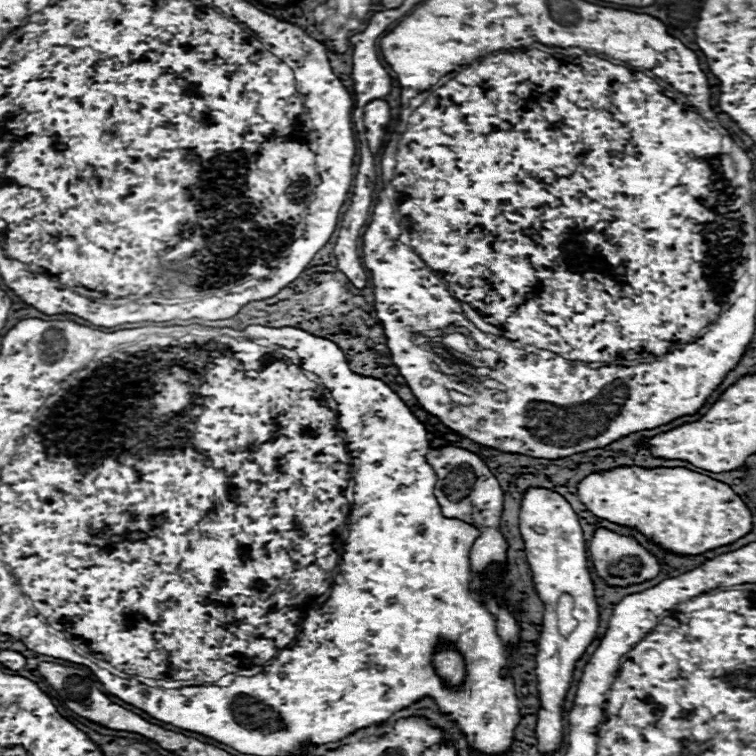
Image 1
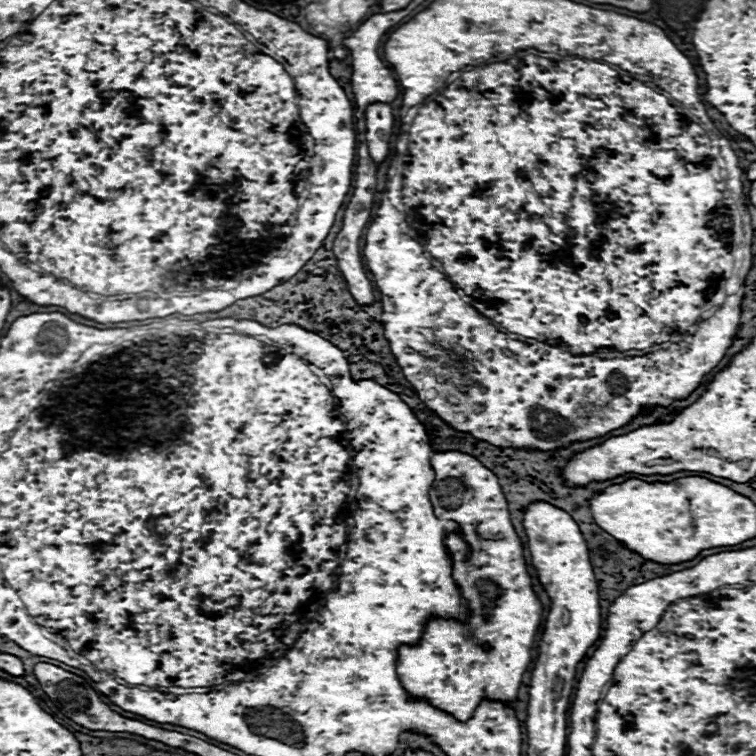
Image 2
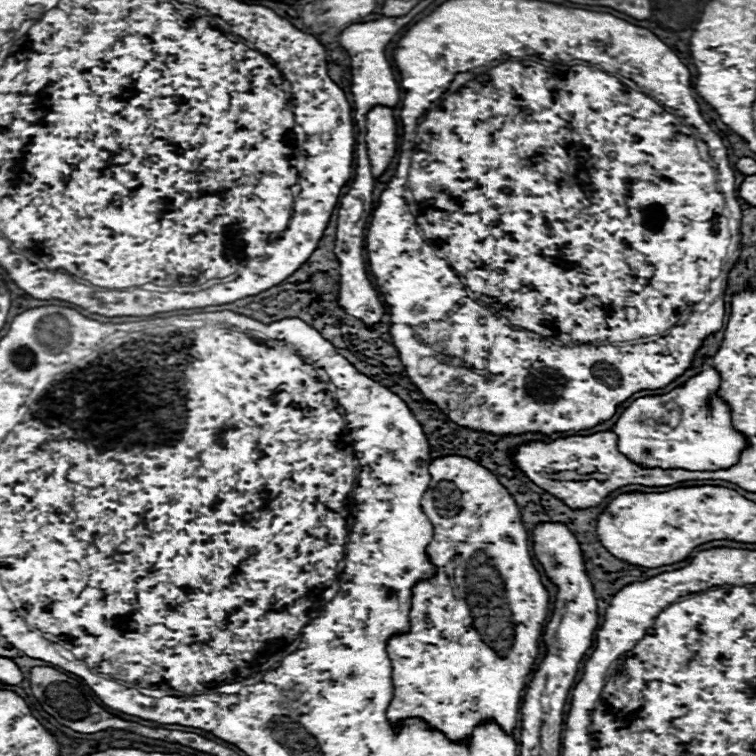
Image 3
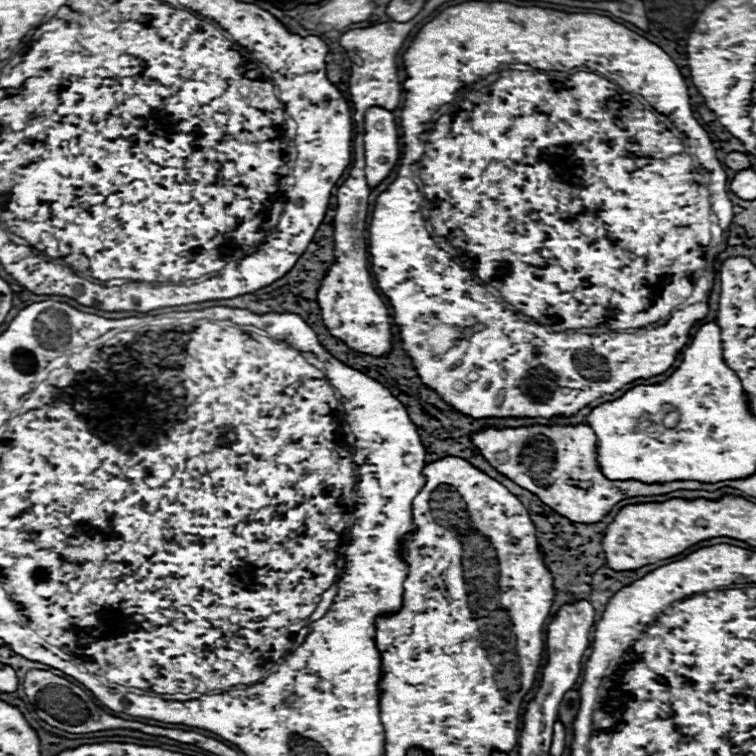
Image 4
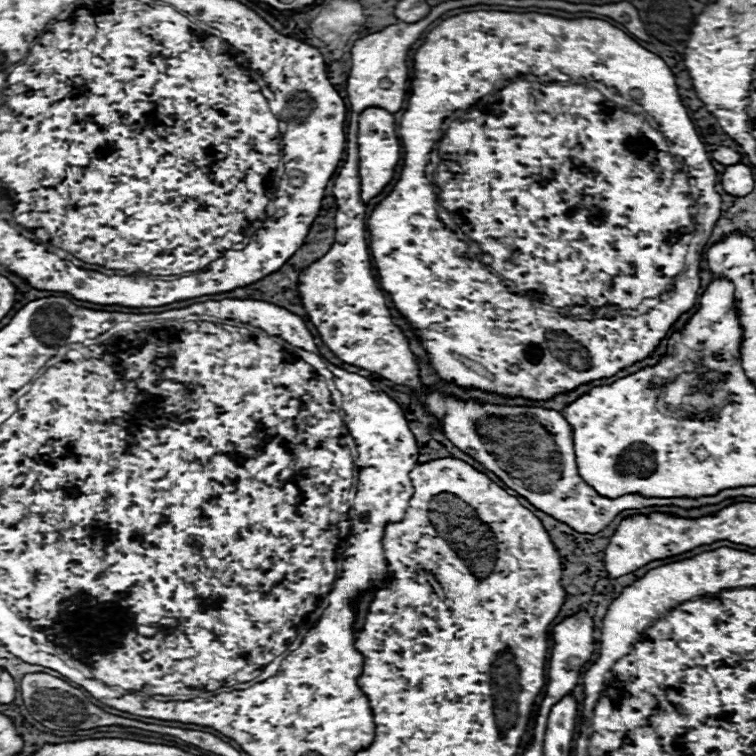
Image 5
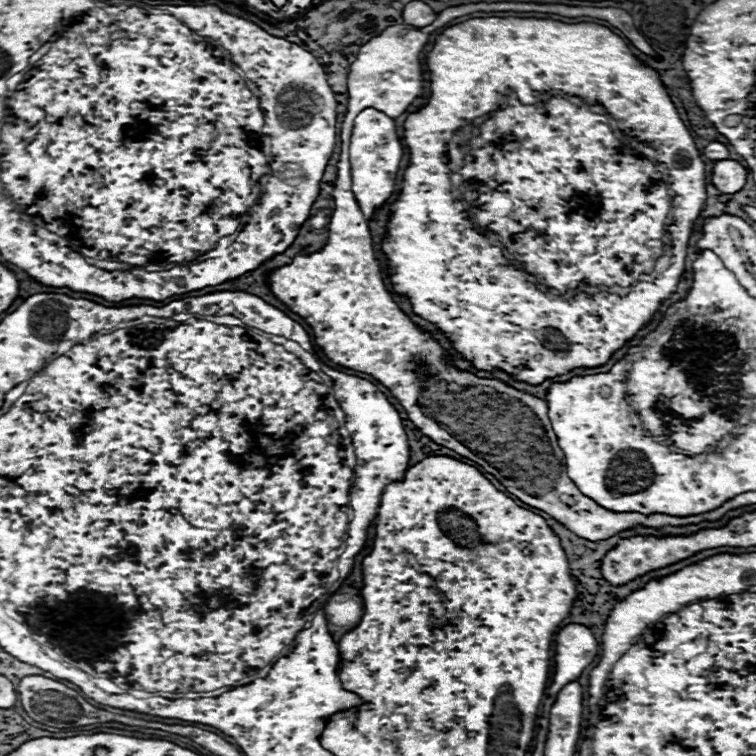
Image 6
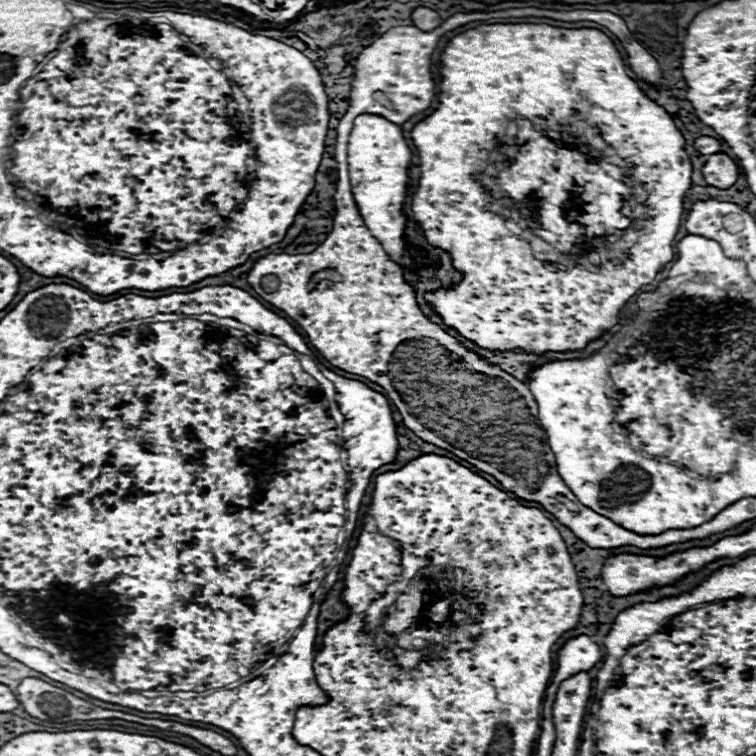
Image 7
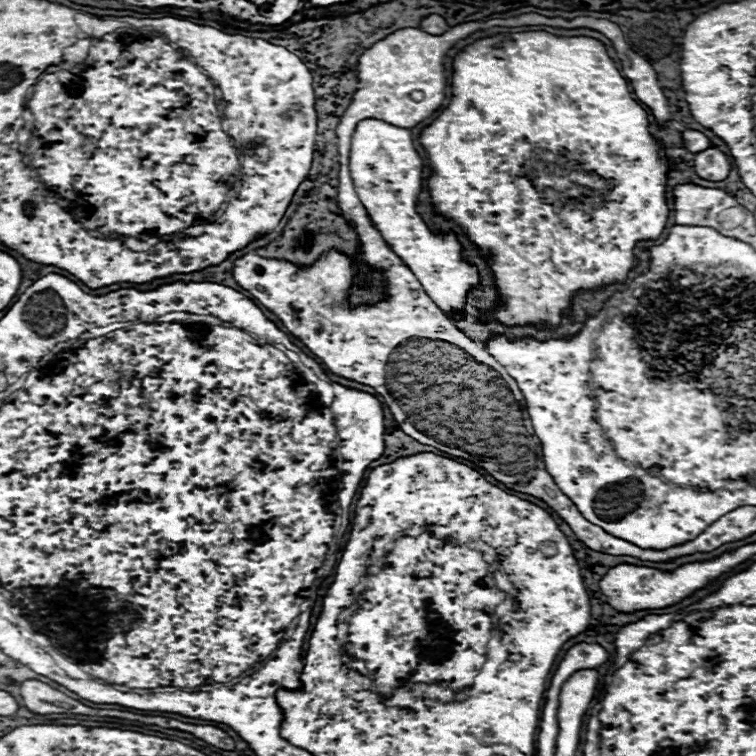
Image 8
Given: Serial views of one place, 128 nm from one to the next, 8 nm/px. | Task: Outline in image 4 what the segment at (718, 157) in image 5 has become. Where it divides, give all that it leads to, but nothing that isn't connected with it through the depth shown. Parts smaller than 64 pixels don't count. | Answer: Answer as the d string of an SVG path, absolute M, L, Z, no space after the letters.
M728 152L724 156L724 164L732 170L744 170L744 168L750 168L750 160L746 154L742 152Z

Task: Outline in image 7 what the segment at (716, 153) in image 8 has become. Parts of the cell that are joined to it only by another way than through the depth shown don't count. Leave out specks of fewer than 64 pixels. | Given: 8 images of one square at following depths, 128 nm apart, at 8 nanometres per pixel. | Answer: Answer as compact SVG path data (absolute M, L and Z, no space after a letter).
M722 152L710 154L704 168L702 168L702 176L710 186L724 190L724 188L730 188L736 182L738 166L730 156L726 156Z

